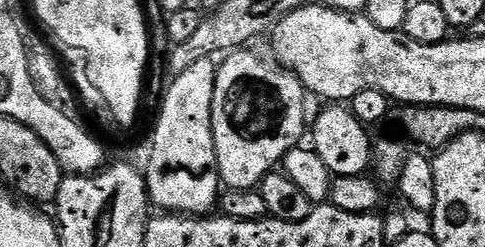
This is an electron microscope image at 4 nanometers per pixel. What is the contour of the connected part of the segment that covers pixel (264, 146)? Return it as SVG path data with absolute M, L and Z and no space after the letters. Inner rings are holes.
M252 48L234 49L228 55L229 58L224 63L218 65L217 75L215 76L215 96L213 97L213 107L211 108L211 128L213 129L213 139L215 140L215 156L217 157L217 167L221 173L222 183L231 190L251 190L260 187L261 182L266 176L274 173L273 166L284 159L285 153L294 149L298 145L297 142L301 137L307 134L307 118L305 122L305 98L307 99L307 91L304 84L296 78L296 76L284 66L278 64L272 57L260 58Z

